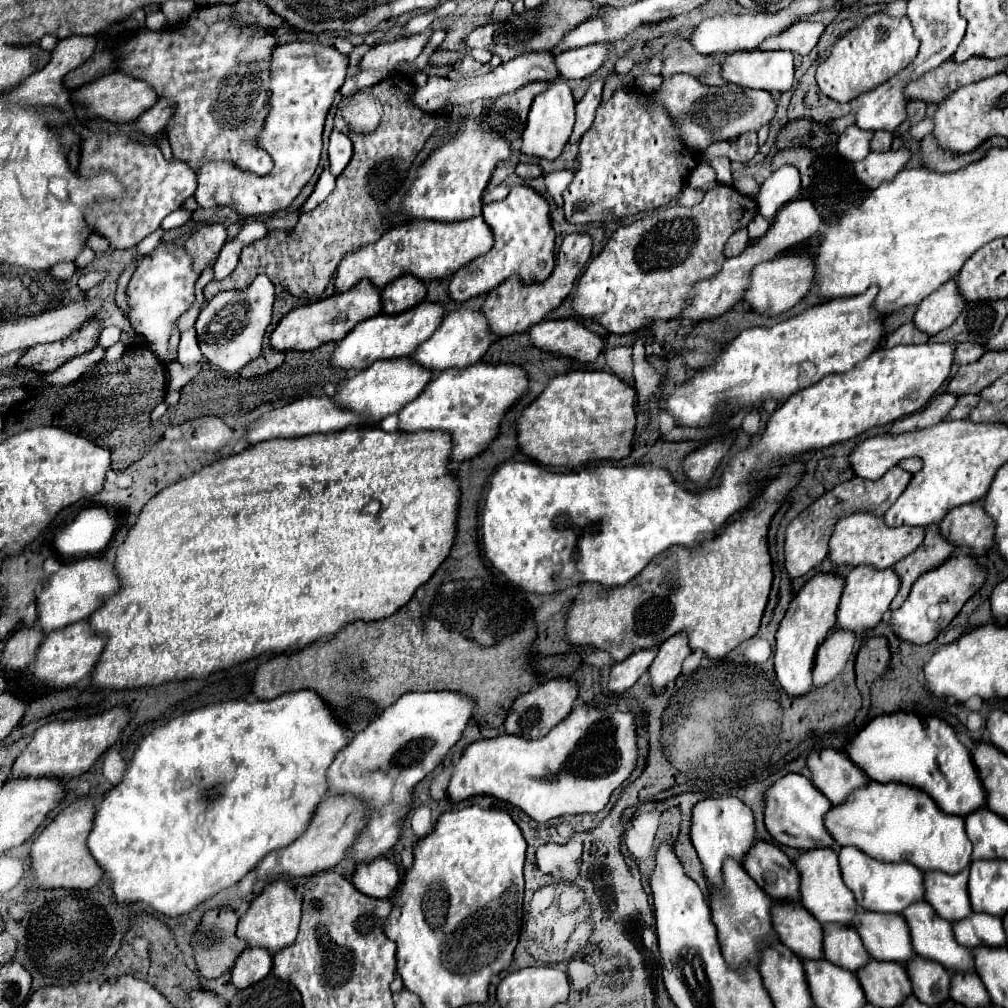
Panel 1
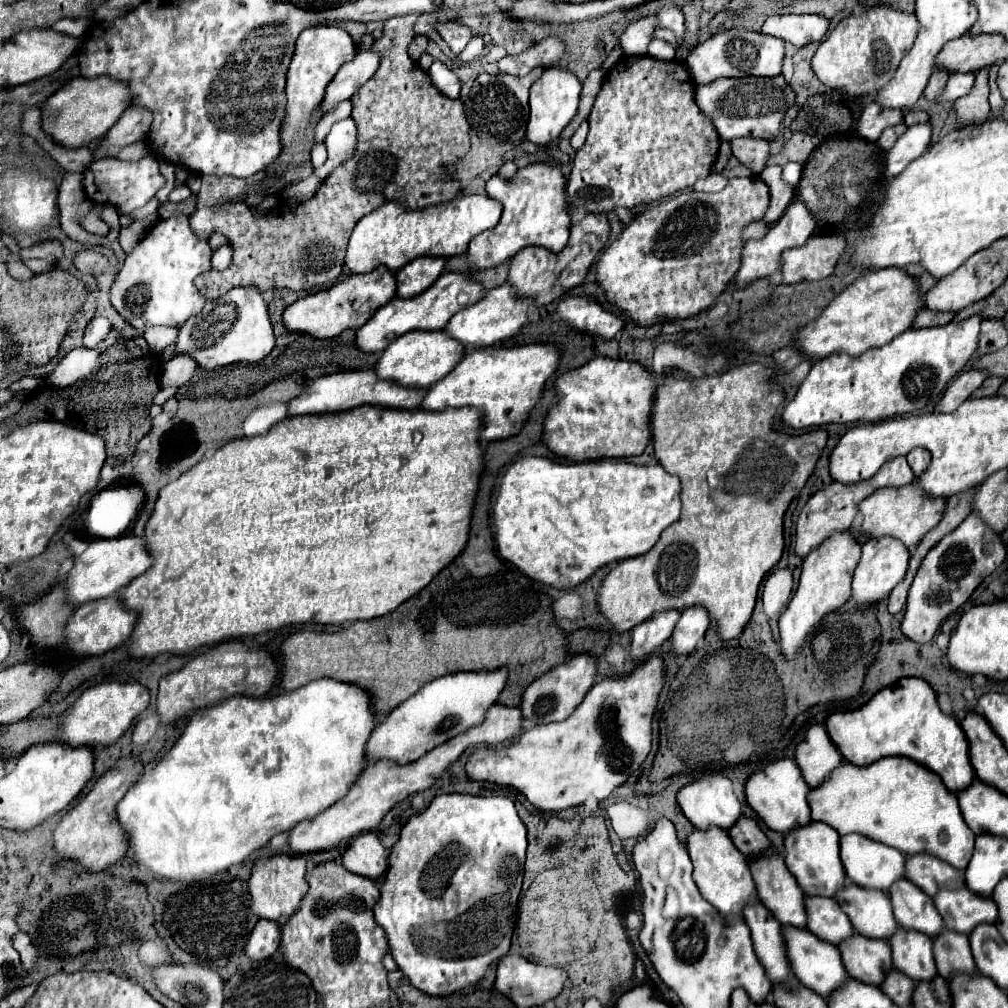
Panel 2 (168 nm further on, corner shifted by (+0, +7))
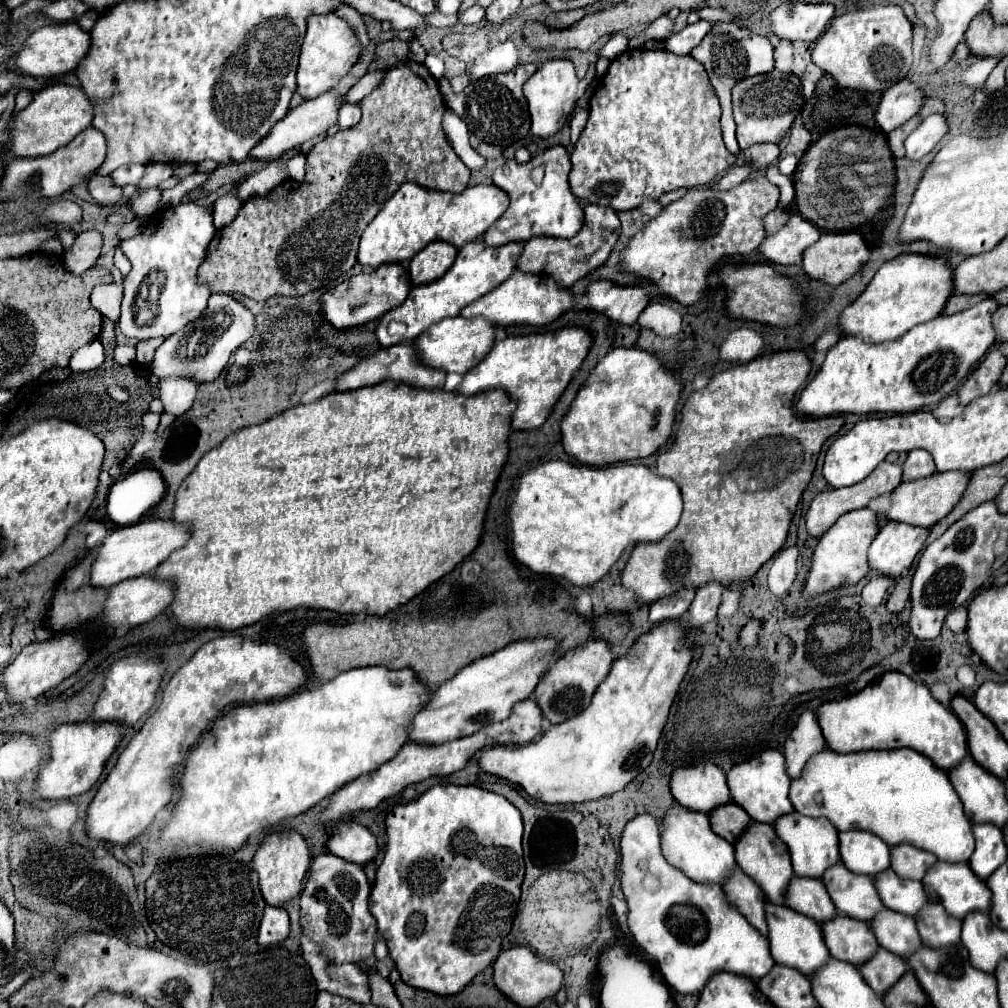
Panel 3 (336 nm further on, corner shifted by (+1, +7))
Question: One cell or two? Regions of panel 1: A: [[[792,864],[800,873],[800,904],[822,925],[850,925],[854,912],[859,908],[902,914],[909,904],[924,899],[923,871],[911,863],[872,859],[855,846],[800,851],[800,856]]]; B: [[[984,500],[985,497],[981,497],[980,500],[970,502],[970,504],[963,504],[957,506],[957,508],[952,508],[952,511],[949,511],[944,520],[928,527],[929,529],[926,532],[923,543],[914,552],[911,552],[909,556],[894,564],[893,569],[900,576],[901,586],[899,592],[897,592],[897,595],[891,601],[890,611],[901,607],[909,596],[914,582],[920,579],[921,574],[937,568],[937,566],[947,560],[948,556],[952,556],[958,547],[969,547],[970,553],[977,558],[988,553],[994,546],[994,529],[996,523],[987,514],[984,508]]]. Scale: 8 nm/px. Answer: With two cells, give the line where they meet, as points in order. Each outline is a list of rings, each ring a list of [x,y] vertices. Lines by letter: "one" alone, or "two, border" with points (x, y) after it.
A: two, border (838, 848), (837, 863), (842, 881), (852, 893), (853, 899), (859, 907)
B: two, border (940, 523), (939, 531), (956, 548)

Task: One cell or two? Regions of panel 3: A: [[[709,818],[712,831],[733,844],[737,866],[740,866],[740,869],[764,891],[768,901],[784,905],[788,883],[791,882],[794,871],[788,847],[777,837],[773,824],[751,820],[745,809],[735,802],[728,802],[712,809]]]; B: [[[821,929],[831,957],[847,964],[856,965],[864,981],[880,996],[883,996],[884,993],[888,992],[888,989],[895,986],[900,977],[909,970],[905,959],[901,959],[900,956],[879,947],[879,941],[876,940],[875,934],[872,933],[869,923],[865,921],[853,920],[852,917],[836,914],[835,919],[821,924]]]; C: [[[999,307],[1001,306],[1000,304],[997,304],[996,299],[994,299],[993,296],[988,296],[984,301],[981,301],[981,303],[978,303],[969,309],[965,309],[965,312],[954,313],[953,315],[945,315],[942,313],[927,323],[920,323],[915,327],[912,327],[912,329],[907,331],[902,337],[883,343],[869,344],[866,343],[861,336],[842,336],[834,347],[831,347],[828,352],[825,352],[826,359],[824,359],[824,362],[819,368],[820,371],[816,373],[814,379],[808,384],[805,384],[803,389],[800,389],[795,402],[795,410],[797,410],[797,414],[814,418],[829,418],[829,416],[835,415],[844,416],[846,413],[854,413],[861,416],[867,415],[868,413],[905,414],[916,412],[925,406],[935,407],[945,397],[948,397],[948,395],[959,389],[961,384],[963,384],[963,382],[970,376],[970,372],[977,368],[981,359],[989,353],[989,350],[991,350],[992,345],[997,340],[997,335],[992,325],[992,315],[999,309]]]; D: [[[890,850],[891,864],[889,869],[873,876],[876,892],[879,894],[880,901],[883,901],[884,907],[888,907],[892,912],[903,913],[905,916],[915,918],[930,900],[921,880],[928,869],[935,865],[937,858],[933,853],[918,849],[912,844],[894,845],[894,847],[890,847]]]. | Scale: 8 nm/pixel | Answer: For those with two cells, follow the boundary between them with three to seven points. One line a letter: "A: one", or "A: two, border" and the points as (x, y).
A: two, border (751, 820), (746, 829), (733, 843)
B: two, border (879, 948), (864, 963), (856, 965)
C: one
D: two, border (889, 868), (903, 878), (920, 881)

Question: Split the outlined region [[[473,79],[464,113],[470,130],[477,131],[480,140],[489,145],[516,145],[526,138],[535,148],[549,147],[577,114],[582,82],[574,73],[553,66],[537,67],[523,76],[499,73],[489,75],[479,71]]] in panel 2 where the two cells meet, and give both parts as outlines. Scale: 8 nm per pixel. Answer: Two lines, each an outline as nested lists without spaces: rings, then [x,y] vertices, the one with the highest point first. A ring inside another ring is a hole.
[[[553,66],[544,68],[544,73],[533,83],[530,90],[528,105],[530,107],[525,138],[534,144],[535,148],[549,147],[559,138],[563,129],[569,125],[573,116],[577,114],[578,103],[582,91],[582,82],[574,73]]]
[[[537,67],[523,76],[499,73],[489,75],[479,71],[473,79],[469,99],[464,103],[464,113],[470,125],[470,130],[477,131],[480,140],[489,145],[516,145],[525,138],[530,107],[528,100],[533,83],[544,73],[544,68]]]

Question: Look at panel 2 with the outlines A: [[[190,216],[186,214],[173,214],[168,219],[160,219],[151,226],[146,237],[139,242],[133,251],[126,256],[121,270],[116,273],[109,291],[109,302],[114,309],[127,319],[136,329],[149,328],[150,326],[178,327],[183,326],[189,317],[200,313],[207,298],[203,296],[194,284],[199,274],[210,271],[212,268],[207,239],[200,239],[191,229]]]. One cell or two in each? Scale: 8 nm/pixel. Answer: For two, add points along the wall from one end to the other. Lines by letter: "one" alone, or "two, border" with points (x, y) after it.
A: one

